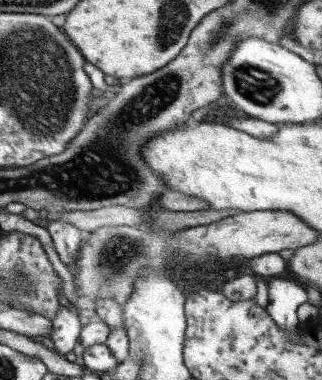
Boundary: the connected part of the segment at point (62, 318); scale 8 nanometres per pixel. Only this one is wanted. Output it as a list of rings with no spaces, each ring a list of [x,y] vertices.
[[[69,302],[69,306],[61,306],[52,319],[52,326],[52,333],[50,333],[49,338],[53,341],[57,353],[65,357],[74,349],[75,342],[80,337],[82,325],[77,306],[71,302]]]

